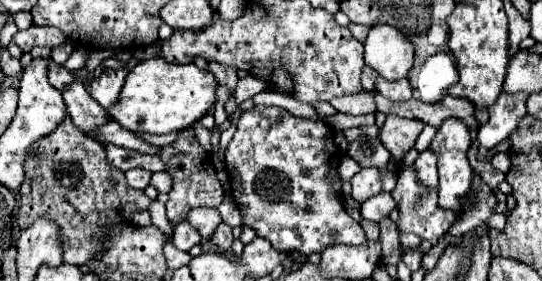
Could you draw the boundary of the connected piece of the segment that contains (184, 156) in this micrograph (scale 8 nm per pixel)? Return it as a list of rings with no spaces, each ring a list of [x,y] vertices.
[[[192,127],[186,131],[178,131],[174,143],[160,147],[158,157],[166,163],[166,171],[172,175],[172,191],[168,193],[168,221],[172,225],[184,221],[186,213],[194,207],[218,207],[222,203],[222,185],[216,177],[216,169],[212,165],[212,157],[198,143]]]

